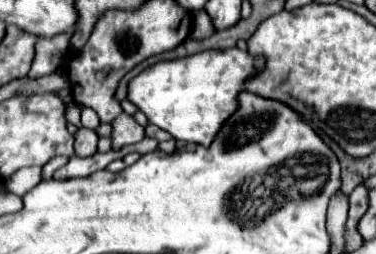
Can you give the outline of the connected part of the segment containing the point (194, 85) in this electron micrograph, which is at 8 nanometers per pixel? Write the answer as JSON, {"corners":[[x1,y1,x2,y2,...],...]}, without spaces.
{"corners":[[237,47,201,51,201,53,183,57,183,59,161,61,161,63,149,67,147,71,137,75,129,83,127,97,147,115,149,123,165,129,175,139,191,141,191,143,199,143,203,147,209,147,211,141,217,137,219,129,225,125,225,121,239,109,239,93,243,91,245,81,259,75,263,71,263,67,265,67,263,55,251,55,251,53,247,55,247,51,241,51]]}

